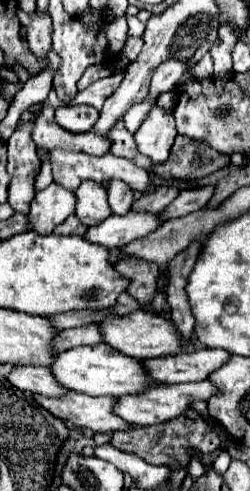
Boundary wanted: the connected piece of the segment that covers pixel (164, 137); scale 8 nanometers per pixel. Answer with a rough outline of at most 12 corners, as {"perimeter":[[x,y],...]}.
{"perimeter":[[155,104],[135,132],[141,154],[165,162],[177,130]]}

